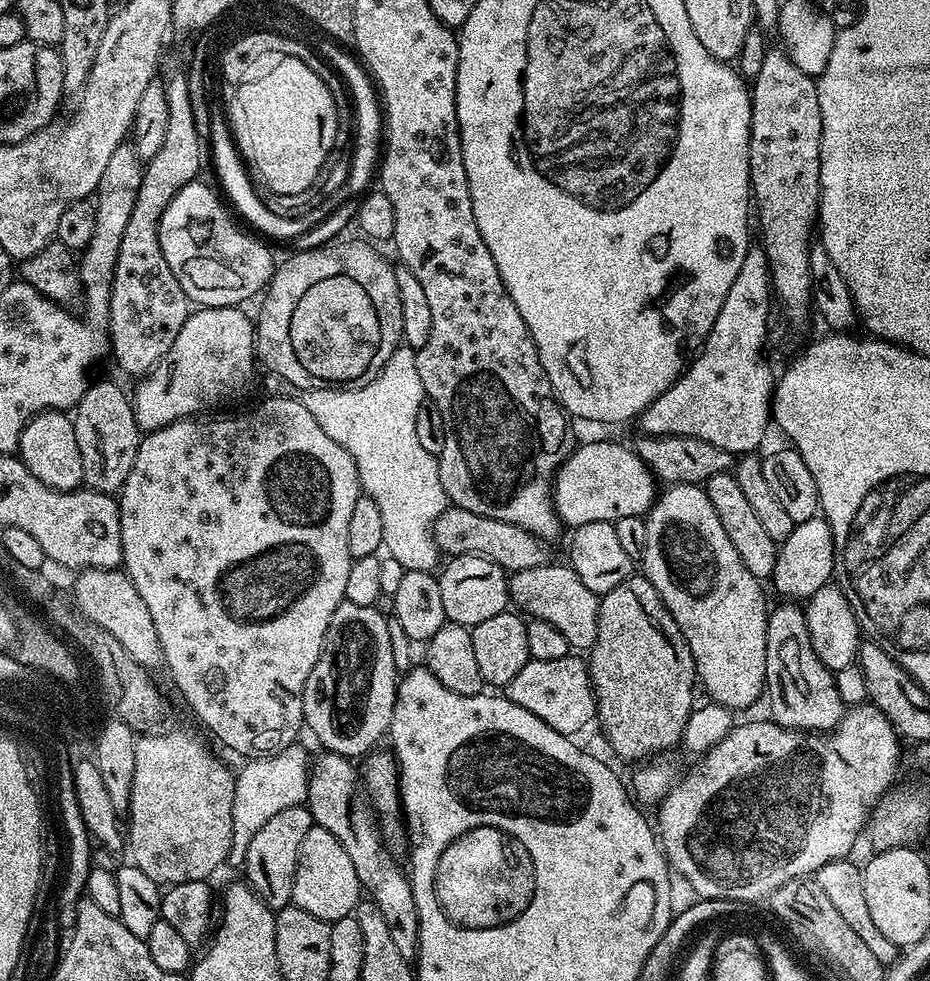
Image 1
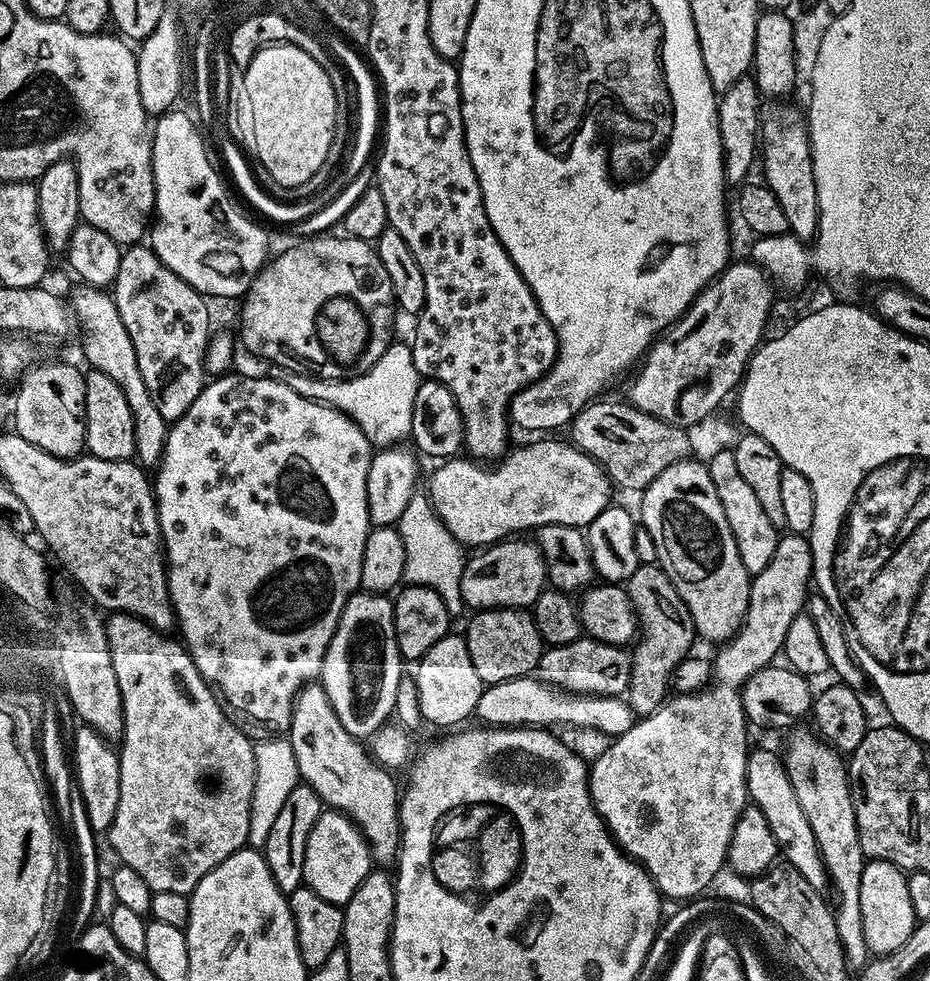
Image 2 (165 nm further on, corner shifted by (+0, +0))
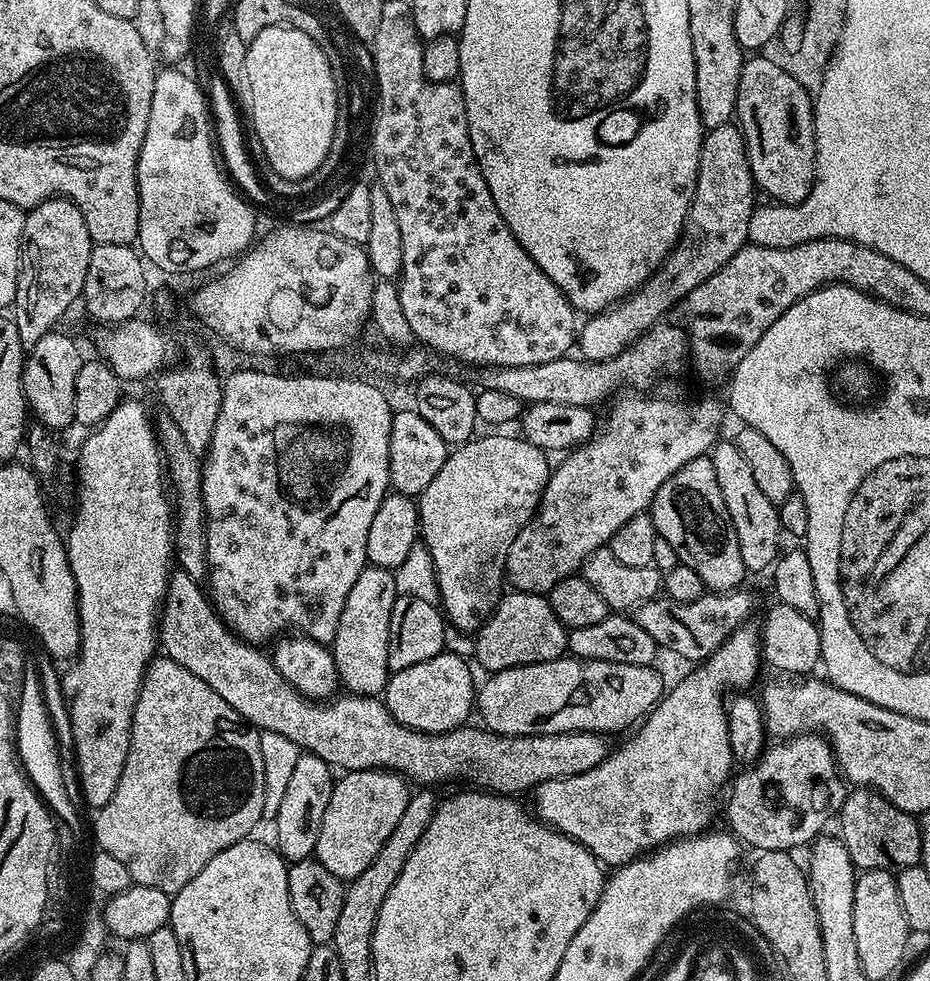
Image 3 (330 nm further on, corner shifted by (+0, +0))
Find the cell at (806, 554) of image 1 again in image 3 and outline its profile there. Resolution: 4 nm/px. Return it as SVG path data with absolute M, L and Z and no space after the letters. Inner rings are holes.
M745 622L740 628L734 629L726 638L726 642L722 642L722 646L718 646L718 650L714 650L714 654L710 654L707 660L697 663L693 668L696 669L689 676L682 677L673 688L671 685L665 691L664 695L657 701L655 707L644 716L642 723L632 733L637 732L621 748L613 747L609 751L608 756L602 762L598 762L598 766L594 766L594 770L586 770L586 774L574 774L561 780L542 782L534 789L534 797L536 796L535 815L543 823L547 824L548 827L555 828L556 831L569 836L571 840L576 840L582 846L586 846L586 850L590 850L596 856L596 859L600 861L601 865L609 866L608 864L612 864L611 866L619 866L628 864L639 856L645 855L655 849L663 848L665 844L670 844L673 840L679 840L686 836L699 836L701 832L707 832L713 827L712 815L716 812L716 791L720 787L723 789L729 783L730 777L734 772L734 767L732 768L734 753L730 746L728 710L724 691L727 688L736 688L732 690L751 689L748 687L755 682L756 675L759 674L760 668L762 669L760 634L757 625L754 626L752 622Z

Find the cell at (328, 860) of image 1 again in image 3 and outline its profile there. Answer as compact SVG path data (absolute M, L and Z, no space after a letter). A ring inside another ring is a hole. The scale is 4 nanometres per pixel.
M382 768L344 772L341 777L333 783L330 806L326 806L326 814L322 814L314 859L326 866L330 874L351 882L378 858L378 850L382 850L394 826L398 826L398 818L402 818L406 810L410 784L398 773L385 772Z

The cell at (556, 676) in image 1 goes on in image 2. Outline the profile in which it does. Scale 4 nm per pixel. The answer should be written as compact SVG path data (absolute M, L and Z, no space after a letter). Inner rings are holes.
M587 634L569 644L545 647L538 669L539 679L553 688L578 695L614 697L623 697L627 693L631 673L632 658L627 647L594 640Z

